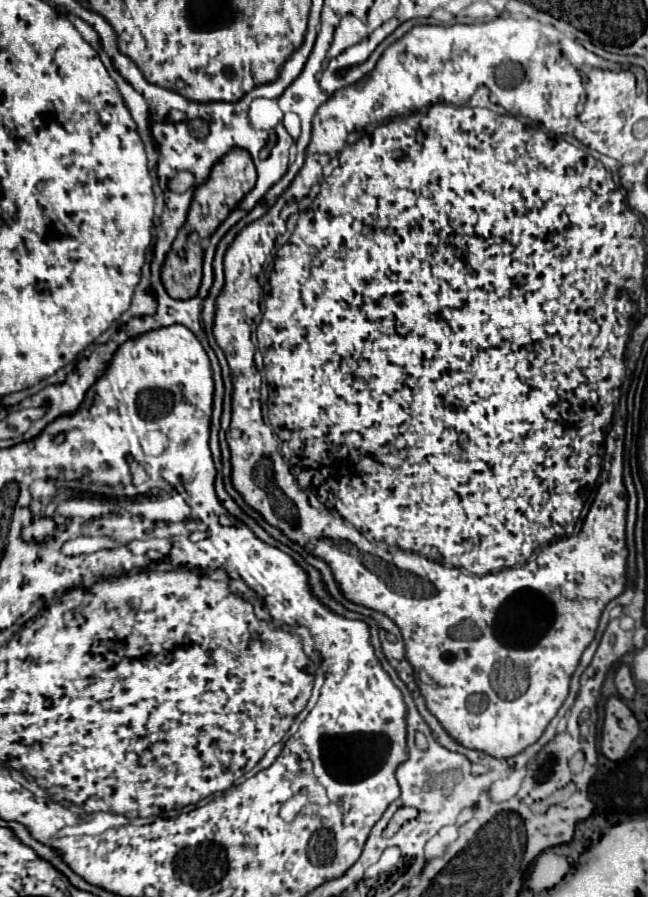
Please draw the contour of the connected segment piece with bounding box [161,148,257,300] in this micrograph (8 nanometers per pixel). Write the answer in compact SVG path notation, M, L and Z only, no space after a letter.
M231 148L215 168L211 168L211 176L199 184L193 190L193 200L187 212L185 224L179 228L175 242L171 244L171 252L165 256L165 262L161 266L161 282L171 298L187 300L197 294L201 286L201 264L203 264L203 248L201 242L209 238L217 226L227 218L227 214L237 208L237 204L243 200L247 192L255 186L255 164L251 160L249 152L243 152L243 148Z

